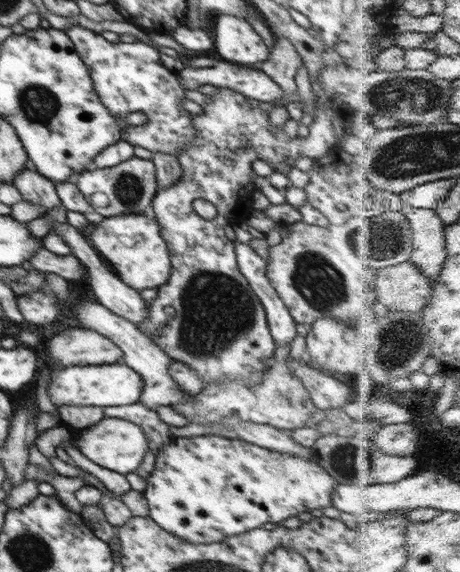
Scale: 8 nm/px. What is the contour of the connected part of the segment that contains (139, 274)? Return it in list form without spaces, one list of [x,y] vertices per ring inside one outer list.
[[[150,212],[104,218],[96,225],[89,234],[91,244],[115,267],[118,278],[125,284],[141,291],[167,282],[172,272],[169,247],[161,235],[159,222]]]

